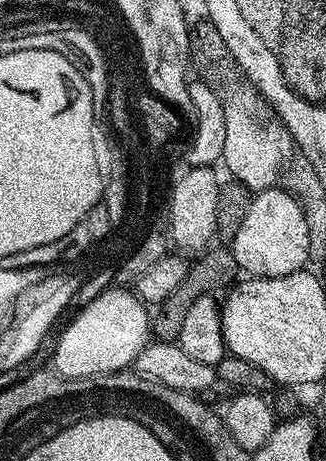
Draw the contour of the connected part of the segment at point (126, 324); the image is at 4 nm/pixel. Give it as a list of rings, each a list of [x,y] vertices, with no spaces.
[[[134,289],[103,290],[71,323],[62,327],[59,343],[55,349],[53,366],[65,378],[89,378],[94,374],[108,374],[114,370],[126,370],[134,363],[152,337],[151,319],[148,307],[135,293]]]

